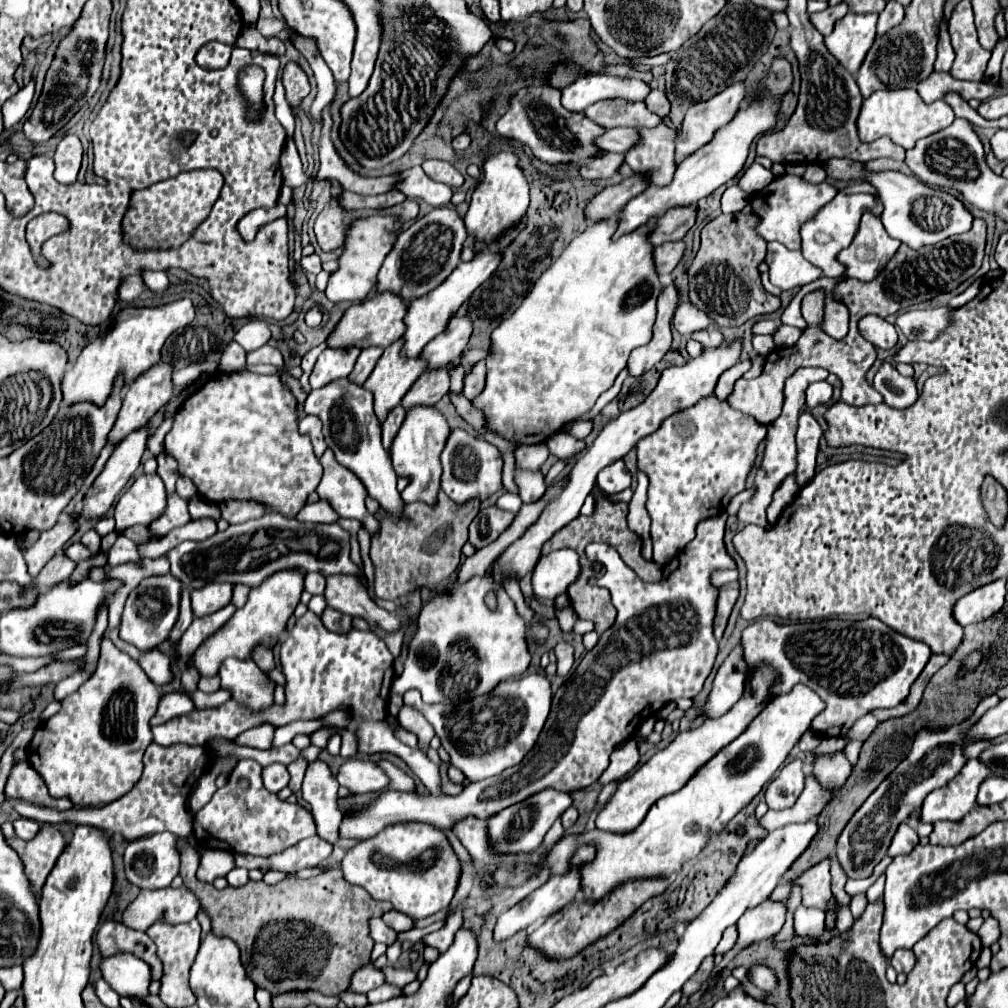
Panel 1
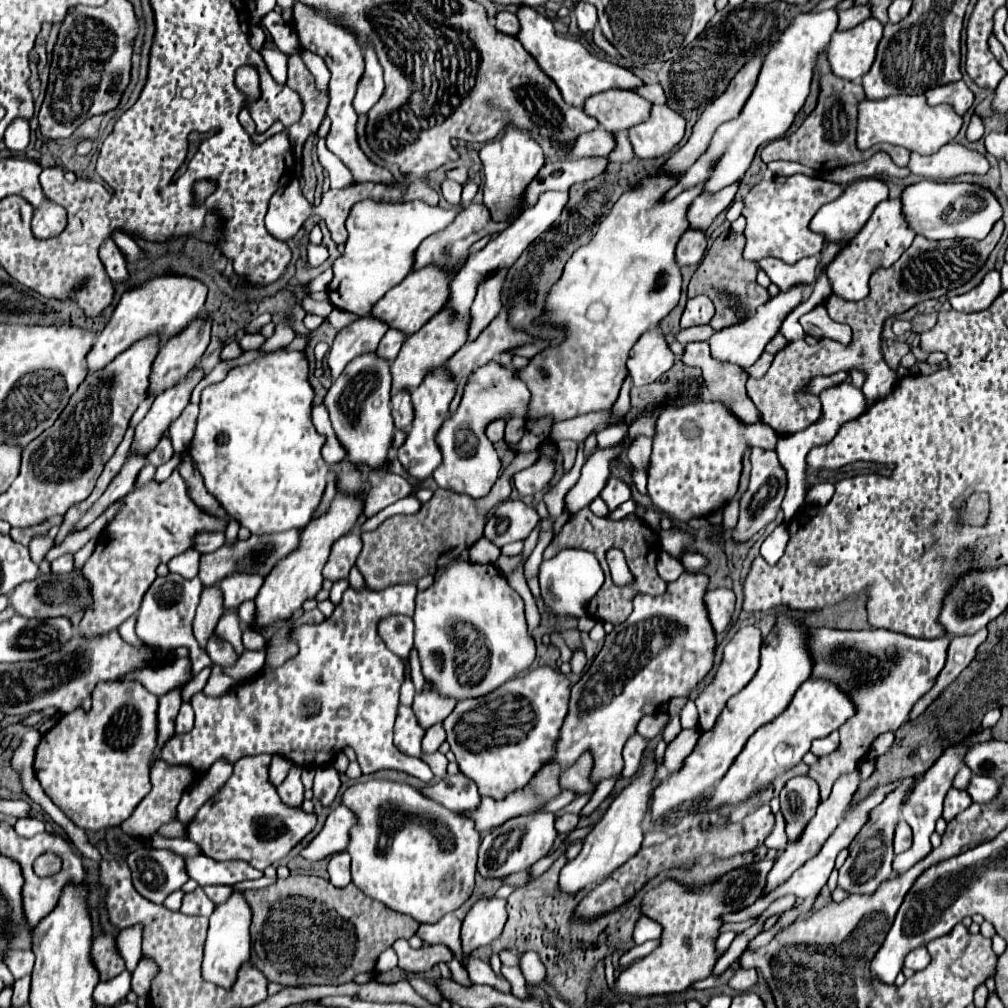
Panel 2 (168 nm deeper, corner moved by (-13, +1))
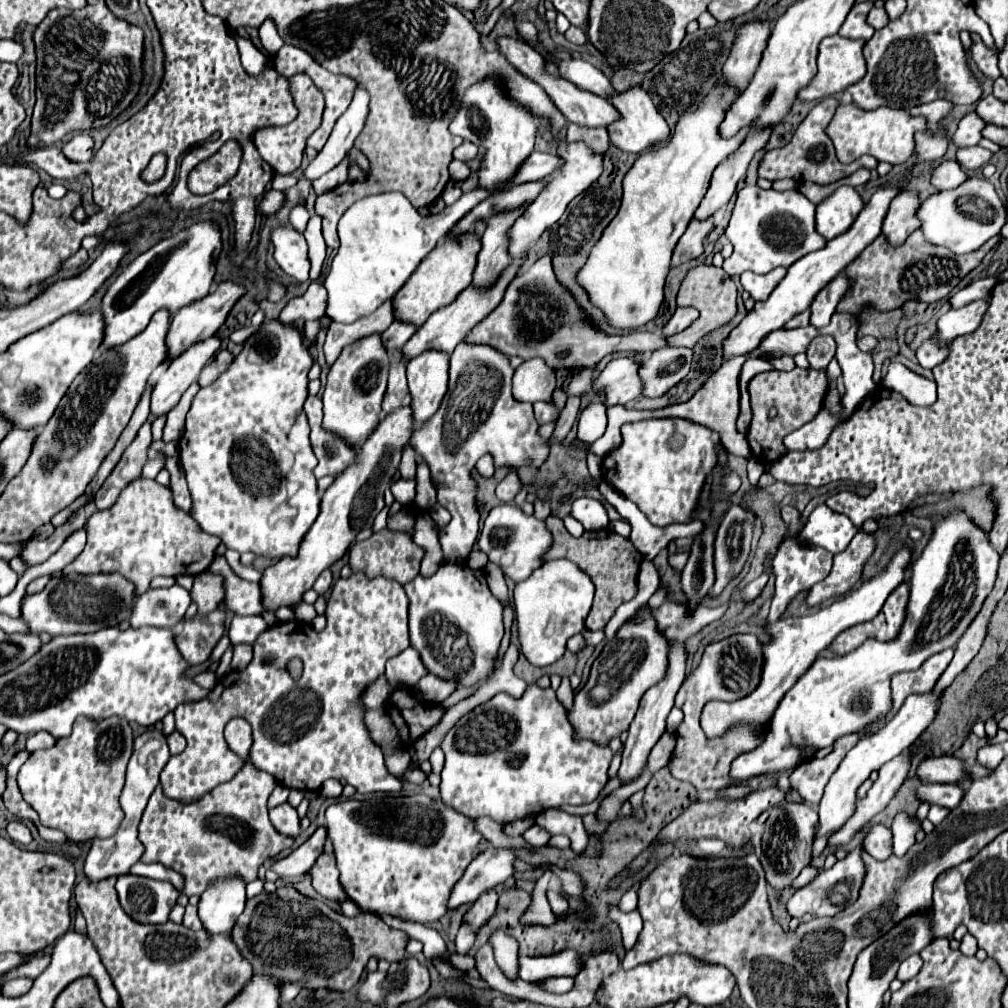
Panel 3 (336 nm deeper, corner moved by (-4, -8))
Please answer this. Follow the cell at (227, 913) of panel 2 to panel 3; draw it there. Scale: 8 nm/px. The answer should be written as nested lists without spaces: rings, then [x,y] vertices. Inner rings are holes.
[[[240,877],[214,879],[198,901],[198,915],[208,933],[230,935],[236,919],[244,911],[246,883]]]

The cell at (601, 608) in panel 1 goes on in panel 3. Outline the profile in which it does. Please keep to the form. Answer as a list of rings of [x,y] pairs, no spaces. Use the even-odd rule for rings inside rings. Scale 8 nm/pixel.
[[[550,515],[546,519],[546,525],[552,531],[554,545],[552,545],[552,551],[548,551],[548,557],[544,557],[544,559],[558,559],[558,557],[570,559],[592,579],[592,583],[596,587],[596,595],[594,595],[594,605],[590,609],[590,615],[586,619],[586,629],[588,631],[604,629],[606,623],[610,621],[610,617],[614,615],[614,611],[618,609],[618,605],[622,605],[624,601],[630,601],[636,595],[636,583],[638,583],[642,555],[634,549],[634,545],[628,539],[624,539],[612,531],[602,531],[600,537],[596,537],[596,539],[590,539],[586,535],[574,539],[566,531],[560,517]]]

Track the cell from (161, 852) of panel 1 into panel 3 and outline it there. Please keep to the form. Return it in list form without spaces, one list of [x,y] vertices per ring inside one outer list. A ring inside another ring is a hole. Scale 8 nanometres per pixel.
[[[120,875],[116,891],[126,915],[142,925],[166,923],[180,895],[168,881],[140,879],[136,875]]]

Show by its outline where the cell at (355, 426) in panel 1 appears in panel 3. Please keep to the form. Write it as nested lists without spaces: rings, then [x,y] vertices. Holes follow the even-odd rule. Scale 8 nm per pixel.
[[[372,333],[344,347],[336,363],[330,367],[328,383],[322,395],[324,429],[336,431],[336,435],[348,439],[348,443],[358,447],[378,425],[380,403],[386,391],[388,365],[388,351],[380,333]]]

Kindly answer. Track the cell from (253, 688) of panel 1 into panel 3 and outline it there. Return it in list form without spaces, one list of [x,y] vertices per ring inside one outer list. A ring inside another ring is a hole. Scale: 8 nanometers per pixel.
[[[216,609],[208,615],[196,613],[190,619],[182,619],[180,625],[182,627],[174,633],[174,643],[188,663],[200,665],[210,659],[214,645],[224,635],[226,613],[224,609]]]

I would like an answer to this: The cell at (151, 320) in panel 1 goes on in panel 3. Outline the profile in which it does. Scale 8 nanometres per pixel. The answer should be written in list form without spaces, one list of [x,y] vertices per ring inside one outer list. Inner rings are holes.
[[[198,221],[138,255],[128,267],[124,267],[102,299],[102,313],[106,323],[104,345],[120,345],[142,333],[150,317],[162,307],[170,309],[174,315],[180,307],[202,299],[212,287],[220,251],[220,225],[216,221]]]

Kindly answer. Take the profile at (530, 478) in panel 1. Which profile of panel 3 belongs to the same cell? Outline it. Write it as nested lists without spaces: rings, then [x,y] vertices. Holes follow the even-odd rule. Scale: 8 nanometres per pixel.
[[[509,468],[509,474],[502,483],[498,483],[496,487],[496,497],[502,501],[502,503],[512,503],[514,501],[514,495],[522,489],[520,485],[520,479],[514,475],[514,469]]]

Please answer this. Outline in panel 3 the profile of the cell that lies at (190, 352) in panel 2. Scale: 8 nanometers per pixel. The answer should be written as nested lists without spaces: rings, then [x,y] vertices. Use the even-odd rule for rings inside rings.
[[[224,281],[220,285],[216,285],[204,299],[192,301],[190,305],[182,307],[174,317],[172,317],[172,325],[166,337],[168,343],[168,357],[176,357],[180,355],[180,351],[184,351],[184,347],[190,347],[192,343],[196,343],[196,339],[206,339],[208,335],[214,335],[218,331],[218,327],[226,321],[228,313],[232,311],[232,307],[236,305],[236,301],[246,293],[244,285],[238,285],[234,281]]]

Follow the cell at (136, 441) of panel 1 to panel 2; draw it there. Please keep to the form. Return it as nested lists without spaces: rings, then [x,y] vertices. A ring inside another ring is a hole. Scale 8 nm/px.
[[[195,366],[193,372],[189,372],[189,378],[181,382],[181,386],[169,388],[165,390],[165,394],[159,394],[155,398],[151,410],[147,412],[143,422],[135,428],[129,454],[143,454],[147,458],[155,450],[159,440],[167,434],[173,418],[179,418],[177,414],[181,414],[183,408],[189,404],[191,390],[201,378],[203,378],[203,372],[199,366]]]

